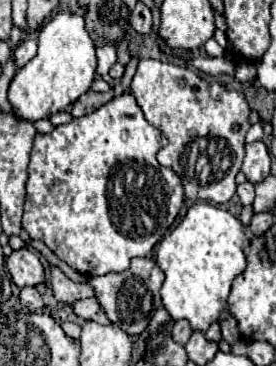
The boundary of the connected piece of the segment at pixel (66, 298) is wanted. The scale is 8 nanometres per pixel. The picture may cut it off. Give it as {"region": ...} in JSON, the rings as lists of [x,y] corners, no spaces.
{"region":[[[50,265],[50,285],[52,285],[54,297],[60,303],[66,303],[66,305],[74,305],[74,301],[80,301],[80,299],[86,299],[86,297],[94,295],[94,289],[88,283],[74,283],[74,281],[70,281],[54,265]]]}

